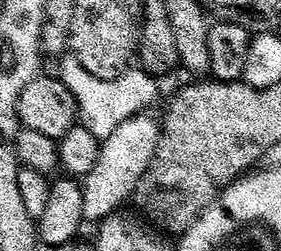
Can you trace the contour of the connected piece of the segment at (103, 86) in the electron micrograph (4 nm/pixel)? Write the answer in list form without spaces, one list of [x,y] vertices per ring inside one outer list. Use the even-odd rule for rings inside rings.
[[[73,55],[63,56],[62,59],[60,78],[77,101],[77,116],[81,124],[99,139],[110,137],[112,131],[126,121],[126,115],[132,115],[132,111],[140,115],[140,107],[144,107],[144,103],[153,106],[157,102],[159,82],[141,67],[131,67],[116,79],[105,81],[96,79],[96,75],[89,73]]]

